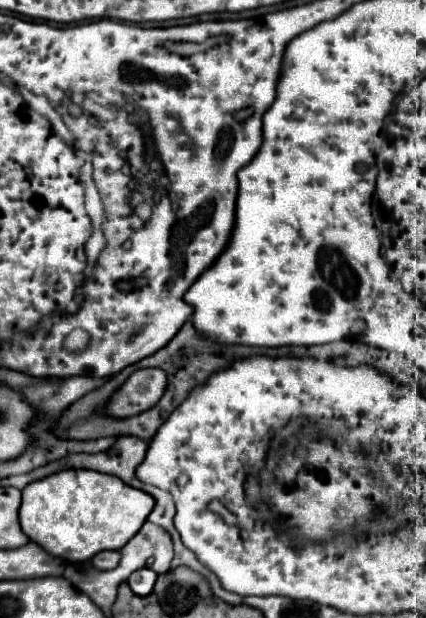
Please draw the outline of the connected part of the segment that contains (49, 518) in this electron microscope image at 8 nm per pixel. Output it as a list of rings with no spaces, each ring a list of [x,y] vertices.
[[[64,470],[32,482],[22,490],[20,526],[22,532],[48,554],[68,562],[84,562],[102,550],[120,550],[138,534],[154,498],[110,474],[90,470]]]

